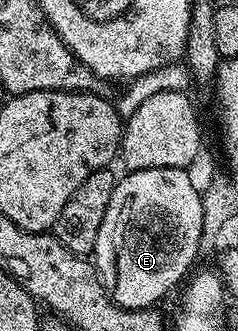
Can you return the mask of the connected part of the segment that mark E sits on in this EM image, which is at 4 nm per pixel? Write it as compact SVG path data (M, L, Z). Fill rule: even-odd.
M146 168L126 174L128 176L120 175L116 179L113 198L109 198L109 210L105 210L105 222L101 222L101 231L97 233L93 263L115 303L122 308L149 308L158 305L158 300L169 295L175 287L178 289L196 267L199 243L205 237L203 197L191 181L192 173L185 168Z

